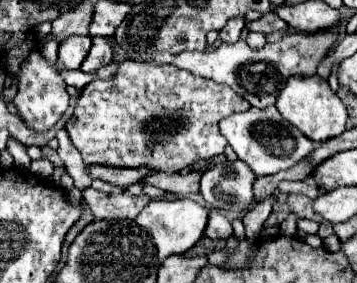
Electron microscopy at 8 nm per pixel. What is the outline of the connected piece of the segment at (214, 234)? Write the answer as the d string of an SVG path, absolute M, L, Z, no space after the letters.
M211 212L209 214L209 222L205 228L205 236L207 238L231 238L233 236L233 228L227 216L219 214L219 212Z

